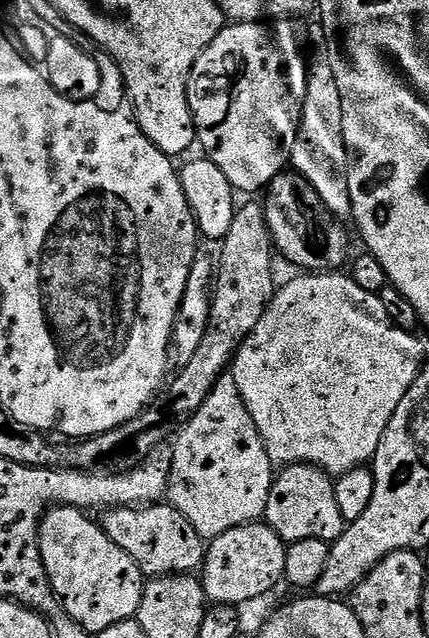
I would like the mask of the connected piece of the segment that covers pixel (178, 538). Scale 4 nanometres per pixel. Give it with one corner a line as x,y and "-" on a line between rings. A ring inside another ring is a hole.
169,502
132,508
112,508
101,513
100,523
108,538
136,562
143,577
194,574
206,561
207,541
196,532
192,522

